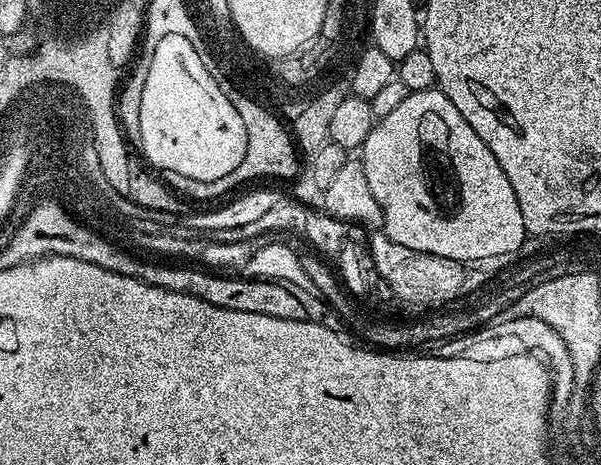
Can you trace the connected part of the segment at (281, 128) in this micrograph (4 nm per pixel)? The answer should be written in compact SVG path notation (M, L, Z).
M222 84L222 87L229 93L234 104L237 104L238 112L245 117L248 126L246 129L246 153L244 154L245 167L234 173L234 176L218 180L217 184L206 186L204 183L202 186L198 183L198 188L196 188L196 184L187 183L185 179L178 180L178 174L170 176L169 182L165 185L177 192L179 197L187 198L186 196L189 196L196 200L217 201L220 198L220 190L225 190L227 194L230 194L234 192L234 187L240 186L245 180L254 180L257 176L290 176L298 168L299 153L296 151L295 141L292 139L287 125L265 103L259 102L254 96L249 100L242 100L242 96L238 96L238 92L234 92L234 88L230 88L230 84Z

